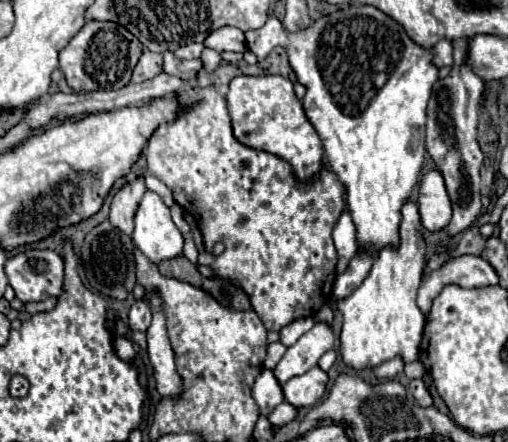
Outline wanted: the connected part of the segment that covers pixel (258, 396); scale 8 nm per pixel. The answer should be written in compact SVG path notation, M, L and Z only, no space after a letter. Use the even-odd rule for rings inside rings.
M262 370L262 374L258 376L258 380L252 386L252 396L256 400L256 404L260 406L262 414L270 414L278 404L284 402L284 394L282 394L282 386L280 382L274 378L272 370Z

